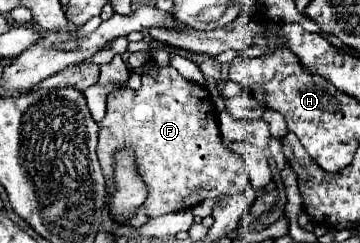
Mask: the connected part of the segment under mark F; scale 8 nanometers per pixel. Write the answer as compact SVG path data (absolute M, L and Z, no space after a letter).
M171 66L159 68L159 72L155 76L149 72L143 72L139 90L119 88L107 96L107 114L101 122L101 134L99 134L99 146L97 146L97 158L101 164L103 176L105 176L105 210L107 212L111 212L111 198L115 194L115 184L113 184L115 154L125 148L133 150L137 174L143 178L143 182L147 186L147 202L143 206L139 206L135 216L125 220L131 226L141 226L155 216L193 208L195 204L203 202L205 198L241 192L247 186L243 160L239 156L235 156L233 152L225 150L222 144L217 112L213 108L209 90L205 86L185 80Z

